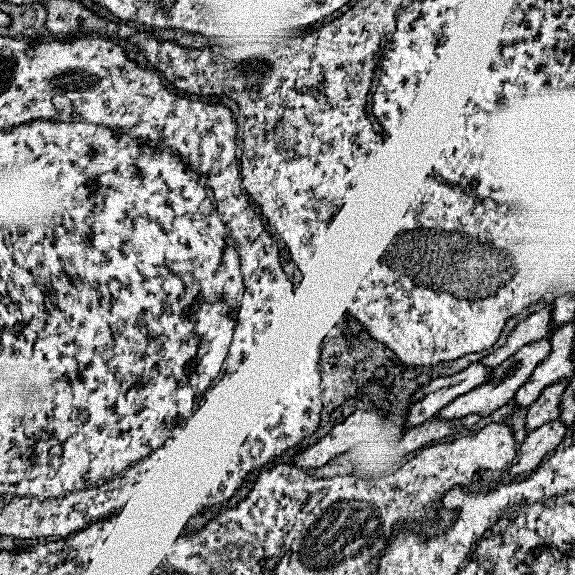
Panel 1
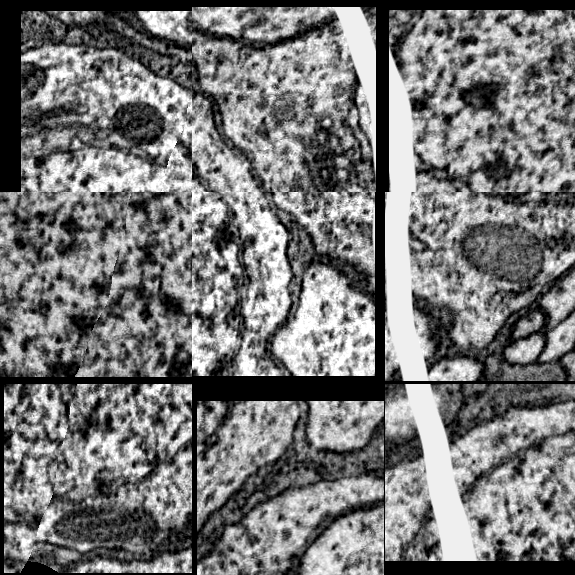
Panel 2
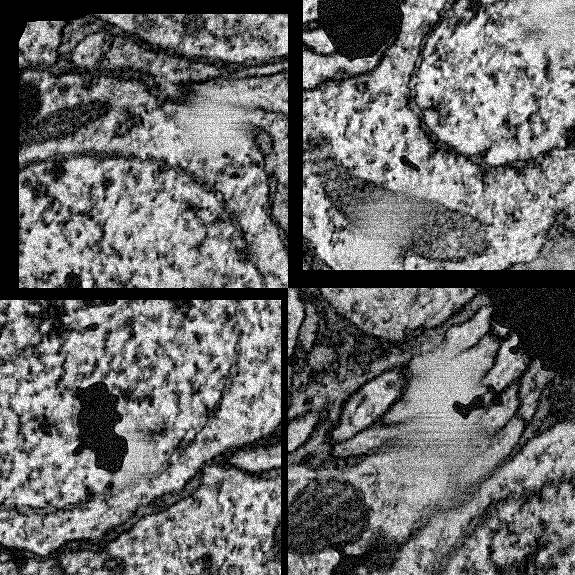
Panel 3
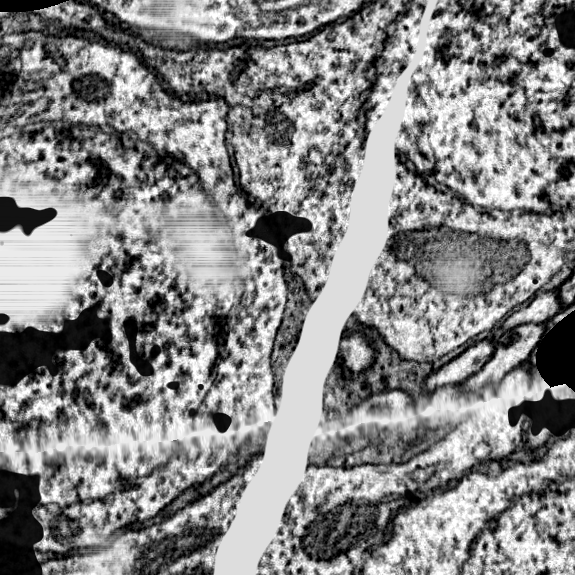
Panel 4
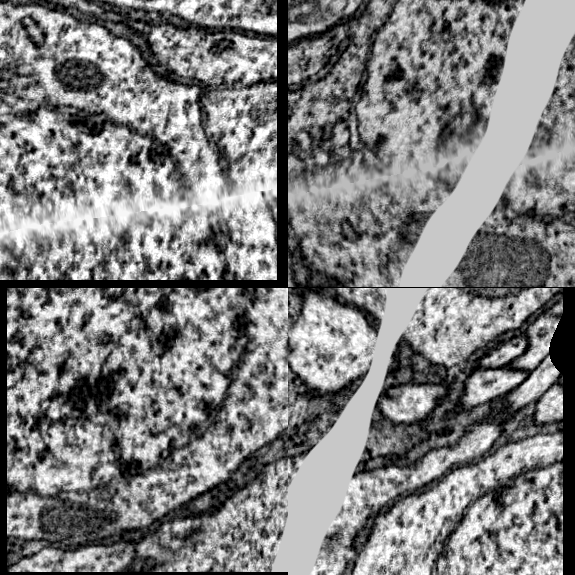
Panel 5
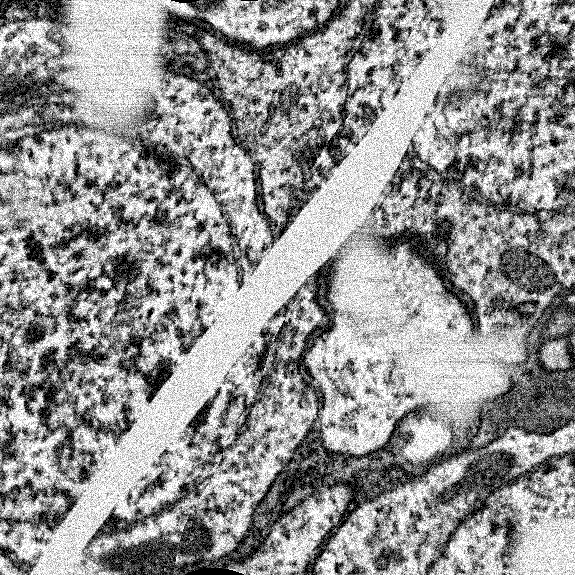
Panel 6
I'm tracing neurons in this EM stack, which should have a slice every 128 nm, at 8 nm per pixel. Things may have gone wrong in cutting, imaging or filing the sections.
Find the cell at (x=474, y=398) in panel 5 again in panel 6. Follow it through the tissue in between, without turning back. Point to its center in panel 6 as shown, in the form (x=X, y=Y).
(x=553, y=356)

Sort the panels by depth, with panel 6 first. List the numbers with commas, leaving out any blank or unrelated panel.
6, 2, 5, 4, 1, 3

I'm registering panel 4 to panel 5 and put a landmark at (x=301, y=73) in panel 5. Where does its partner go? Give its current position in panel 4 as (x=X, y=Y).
(x=295, y=72)

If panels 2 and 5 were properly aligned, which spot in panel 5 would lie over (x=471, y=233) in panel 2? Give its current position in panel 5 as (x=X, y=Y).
(x=483, y=254)

